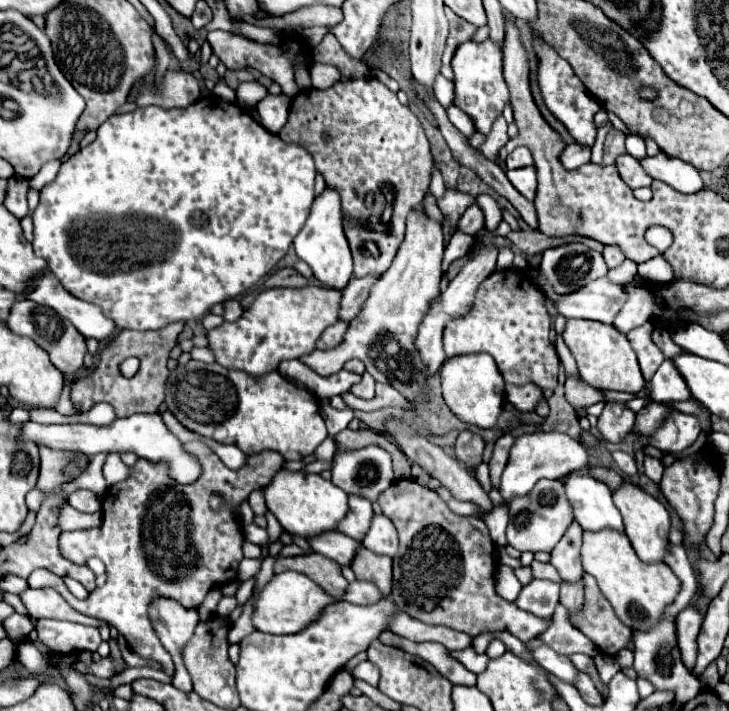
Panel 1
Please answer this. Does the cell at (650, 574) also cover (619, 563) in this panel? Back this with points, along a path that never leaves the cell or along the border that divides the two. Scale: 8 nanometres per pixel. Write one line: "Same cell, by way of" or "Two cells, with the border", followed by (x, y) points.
Same cell, by way of (619, 569)

